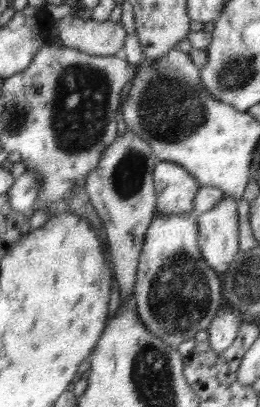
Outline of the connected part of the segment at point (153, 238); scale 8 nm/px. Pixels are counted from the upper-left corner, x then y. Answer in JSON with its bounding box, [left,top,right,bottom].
[133,211,223,350]

